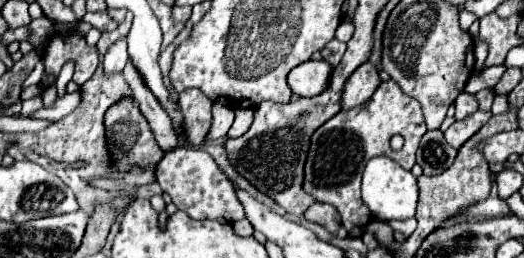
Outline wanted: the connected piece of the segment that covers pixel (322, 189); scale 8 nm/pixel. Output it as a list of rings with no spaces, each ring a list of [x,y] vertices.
[[[392,79],[380,83],[376,93],[370,97],[370,101],[364,103],[364,107],[340,111],[314,131],[304,165],[302,189],[318,203],[328,203],[336,207],[346,231],[352,231],[354,227],[364,227],[370,221],[370,209],[360,197],[362,171],[372,157],[386,155],[386,149],[390,149],[390,137],[396,133],[404,137],[404,147],[402,151],[394,151],[394,161],[404,169],[412,169],[412,165],[416,163],[418,143],[426,133],[426,123],[420,103],[408,97]]]

